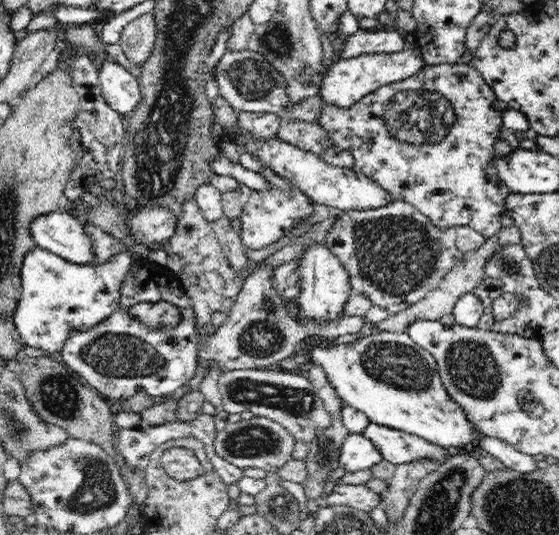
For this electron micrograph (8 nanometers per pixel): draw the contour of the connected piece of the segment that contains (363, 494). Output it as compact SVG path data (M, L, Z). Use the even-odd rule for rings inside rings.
M338 483L330 494L325 494L319 502L322 508L334 508L335 506L346 506L358 512L370 513L375 508L380 508L382 502L381 494L367 488L365 484Z

